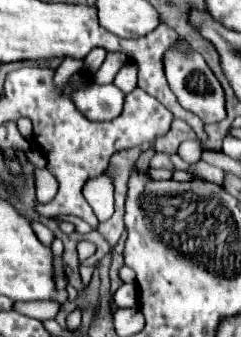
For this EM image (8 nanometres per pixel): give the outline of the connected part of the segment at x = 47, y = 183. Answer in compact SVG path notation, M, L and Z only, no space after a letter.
M36 169L34 172L36 198L46 204L53 200L58 191L58 181L48 169Z

